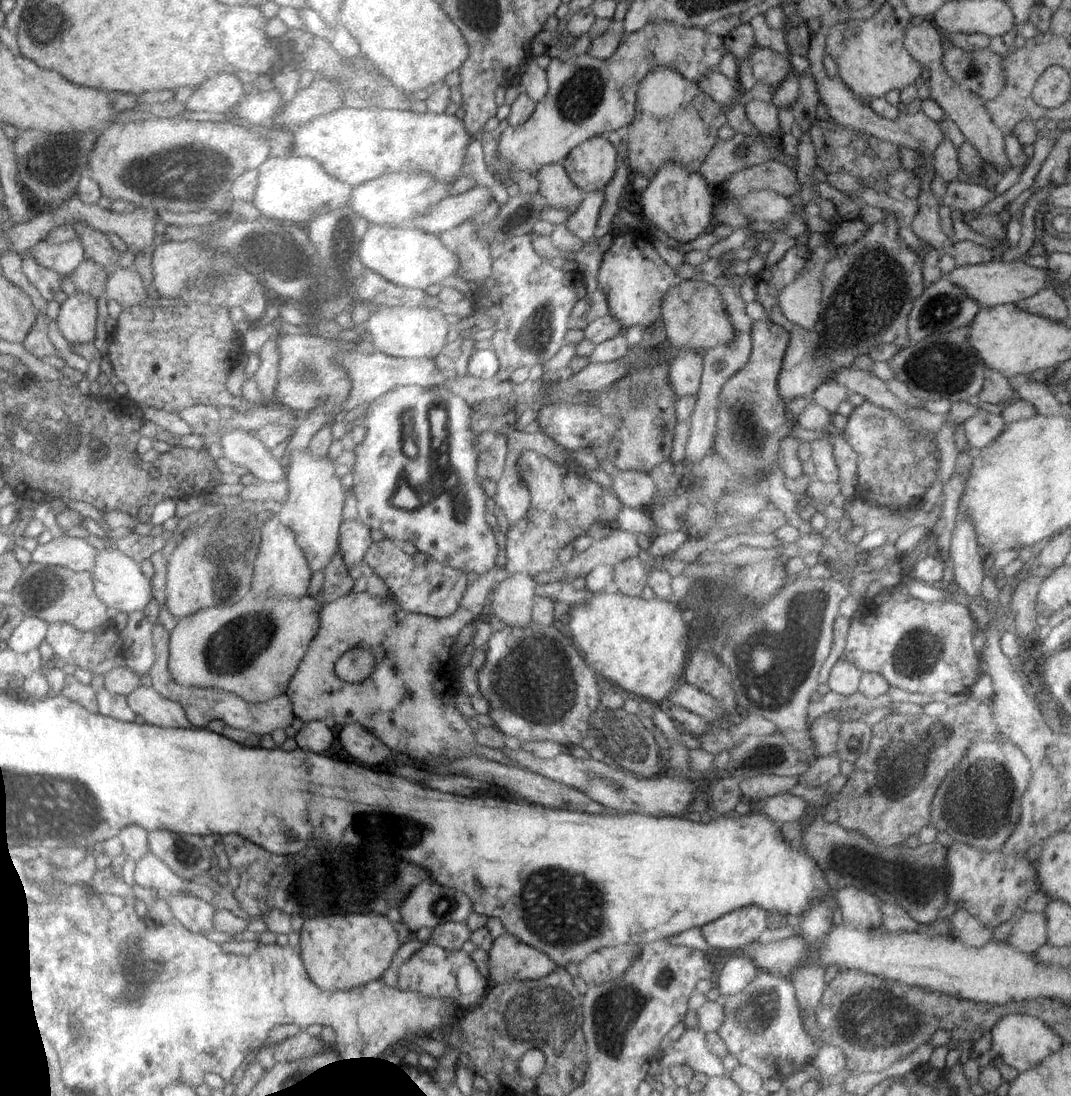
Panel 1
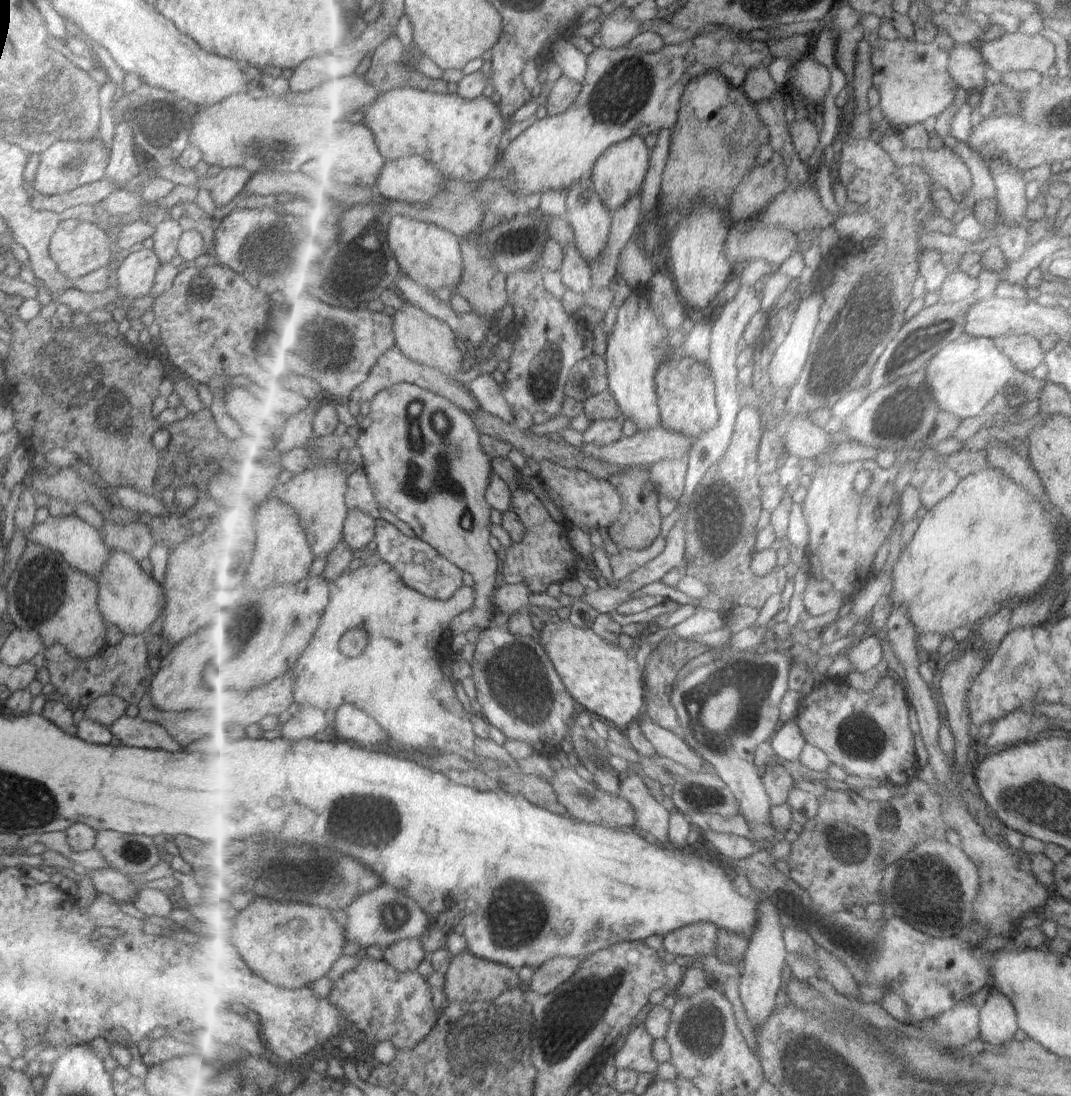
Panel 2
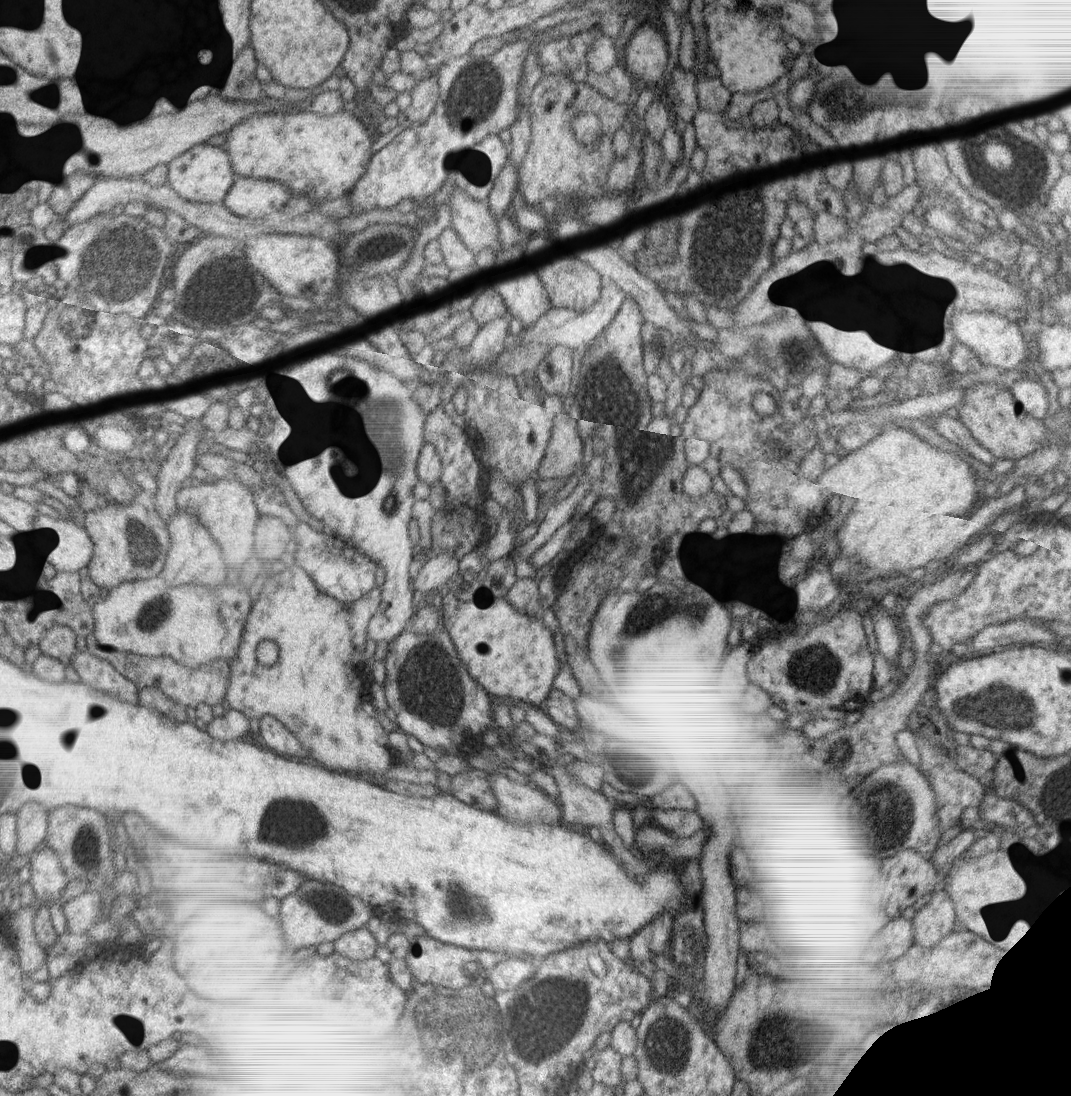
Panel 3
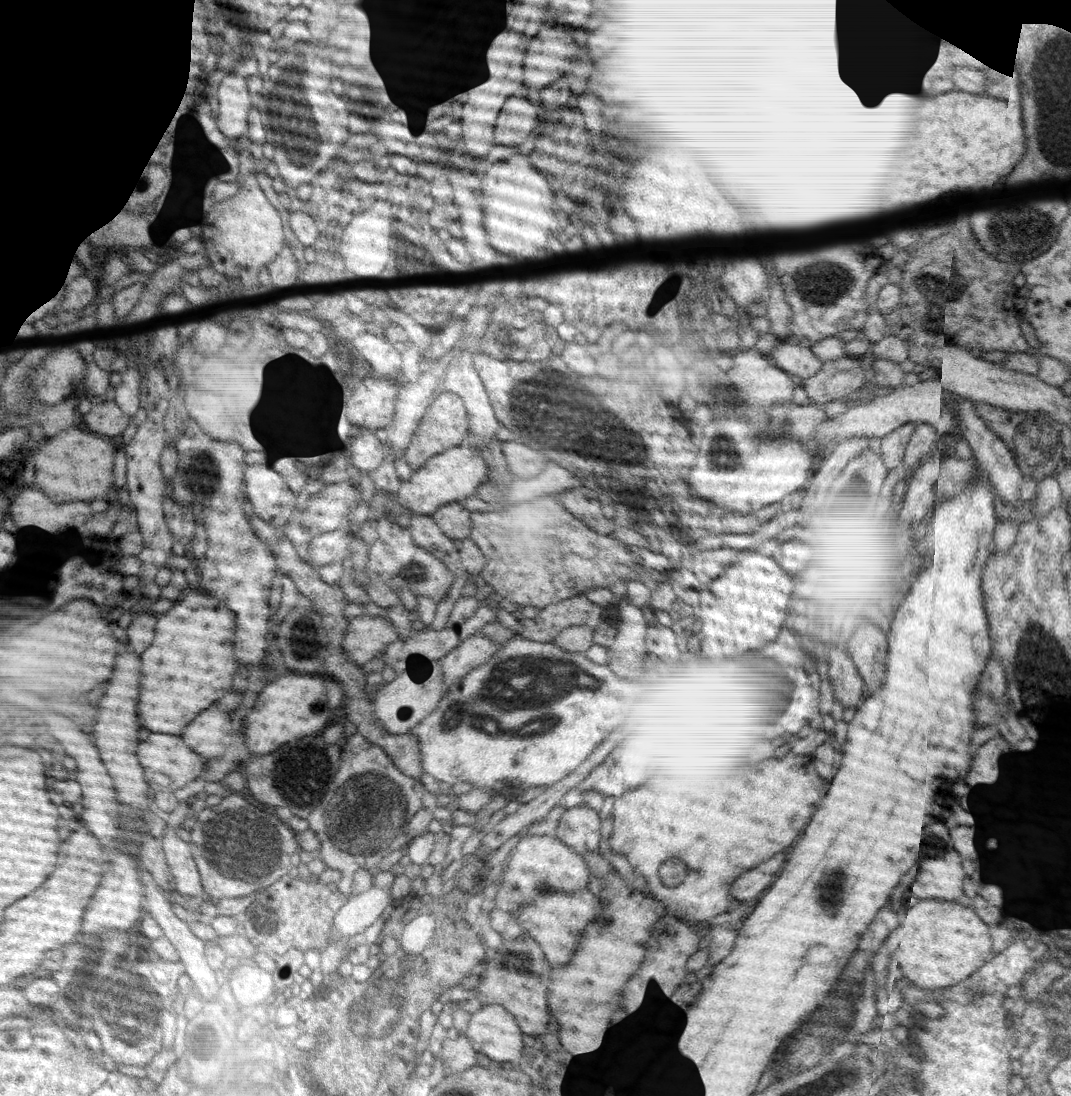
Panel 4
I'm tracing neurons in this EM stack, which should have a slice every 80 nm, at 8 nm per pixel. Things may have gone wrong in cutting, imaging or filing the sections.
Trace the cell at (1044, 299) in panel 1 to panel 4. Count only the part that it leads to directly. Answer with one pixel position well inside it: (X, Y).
(518, 119)

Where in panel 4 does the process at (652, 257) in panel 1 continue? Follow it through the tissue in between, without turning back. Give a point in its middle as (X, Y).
(455, 473)

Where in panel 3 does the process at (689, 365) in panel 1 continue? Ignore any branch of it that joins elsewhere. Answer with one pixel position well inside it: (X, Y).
(555, 373)

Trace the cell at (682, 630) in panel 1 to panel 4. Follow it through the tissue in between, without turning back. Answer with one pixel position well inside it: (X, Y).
(754, 598)

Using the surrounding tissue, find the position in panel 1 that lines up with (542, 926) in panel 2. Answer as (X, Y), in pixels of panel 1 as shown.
(580, 918)

